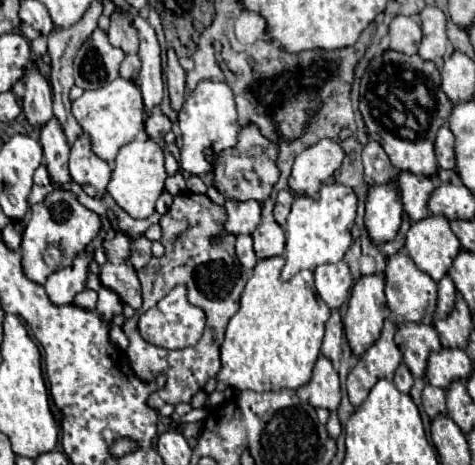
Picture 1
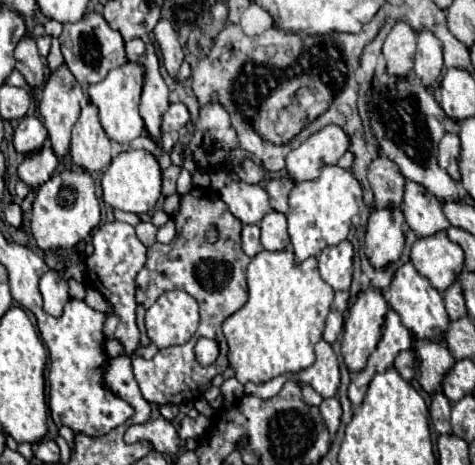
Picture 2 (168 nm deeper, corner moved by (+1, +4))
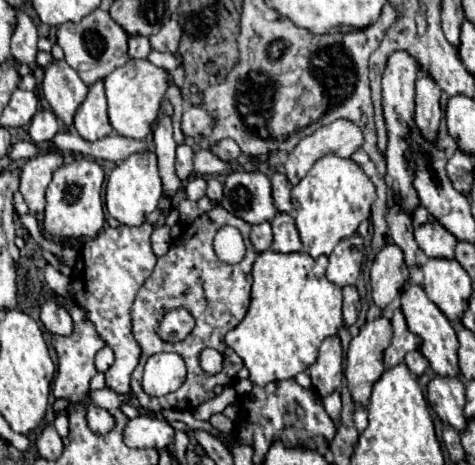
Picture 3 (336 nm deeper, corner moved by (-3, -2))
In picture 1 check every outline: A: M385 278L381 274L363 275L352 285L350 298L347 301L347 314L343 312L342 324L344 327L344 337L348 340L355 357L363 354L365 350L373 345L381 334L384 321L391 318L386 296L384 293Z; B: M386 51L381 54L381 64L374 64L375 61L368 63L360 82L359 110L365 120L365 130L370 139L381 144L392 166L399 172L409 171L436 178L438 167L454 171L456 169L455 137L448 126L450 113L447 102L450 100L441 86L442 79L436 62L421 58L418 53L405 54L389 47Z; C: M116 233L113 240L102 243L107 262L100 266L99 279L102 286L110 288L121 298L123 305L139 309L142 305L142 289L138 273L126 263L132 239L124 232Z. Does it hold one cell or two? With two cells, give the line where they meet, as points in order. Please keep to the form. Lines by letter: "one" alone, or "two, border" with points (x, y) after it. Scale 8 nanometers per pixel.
A: one
B: two, border (447, 124), (445, 123), (436, 132), (433, 142), (433, 150), (438, 166)
C: one

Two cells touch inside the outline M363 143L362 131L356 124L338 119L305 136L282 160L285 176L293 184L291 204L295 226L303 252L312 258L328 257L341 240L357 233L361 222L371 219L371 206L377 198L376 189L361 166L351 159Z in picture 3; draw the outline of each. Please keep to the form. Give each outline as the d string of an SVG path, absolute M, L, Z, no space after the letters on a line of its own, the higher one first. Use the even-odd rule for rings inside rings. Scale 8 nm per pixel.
M344 119L335 120L329 126L321 126L316 132L305 136L292 152L284 156L285 176L290 184L296 186L323 156L335 154L339 158L351 159L363 143L362 131L356 124Z
M328 154L316 161L310 172L299 184L292 187L291 204L293 206L295 226L302 241L303 252L319 258L322 255L328 257L334 247L341 240L351 238L360 223L371 219L371 206L376 201L377 194L374 183L352 159L339 158L335 154Z

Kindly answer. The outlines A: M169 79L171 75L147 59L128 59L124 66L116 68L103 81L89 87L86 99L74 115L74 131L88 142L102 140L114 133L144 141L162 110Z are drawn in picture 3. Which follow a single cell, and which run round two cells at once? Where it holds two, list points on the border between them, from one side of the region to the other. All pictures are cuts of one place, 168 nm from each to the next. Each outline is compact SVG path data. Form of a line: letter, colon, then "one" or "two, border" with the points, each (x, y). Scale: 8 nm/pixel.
A: two, border (103, 81), (106, 113), (109, 124), (114, 132)

